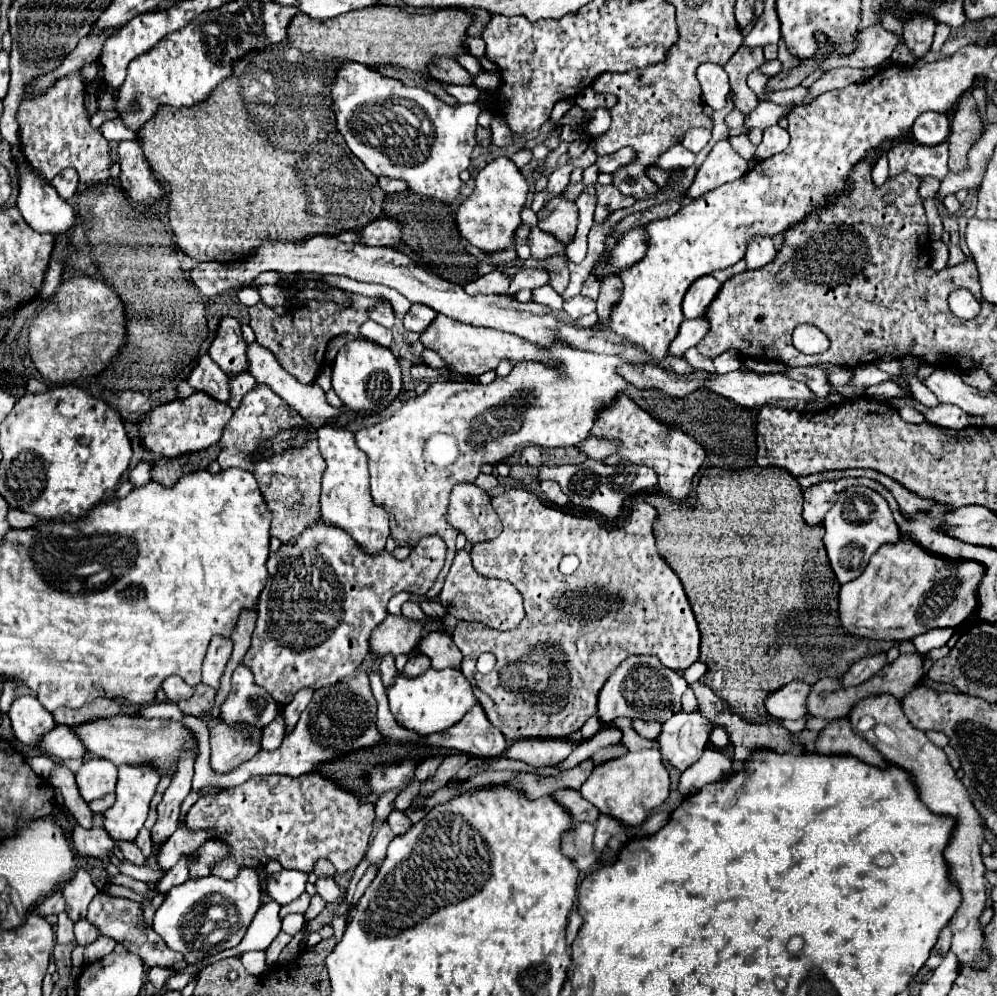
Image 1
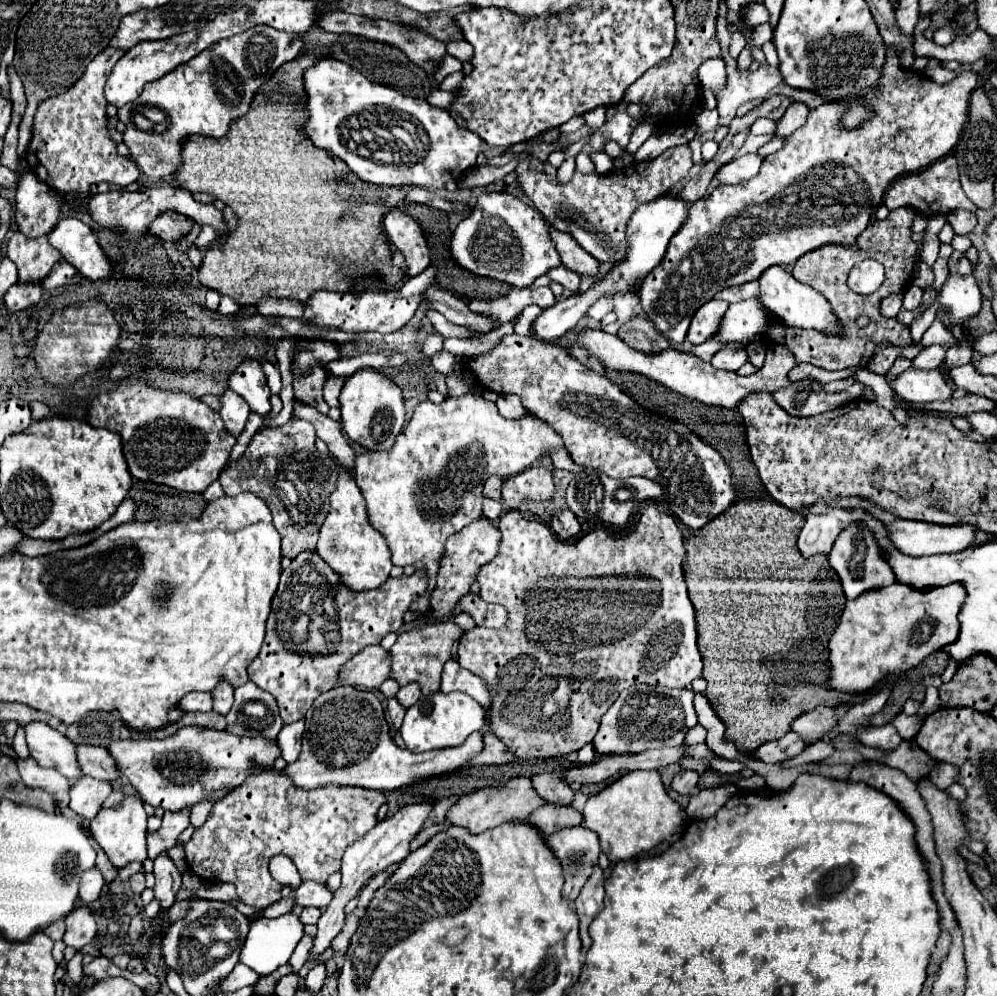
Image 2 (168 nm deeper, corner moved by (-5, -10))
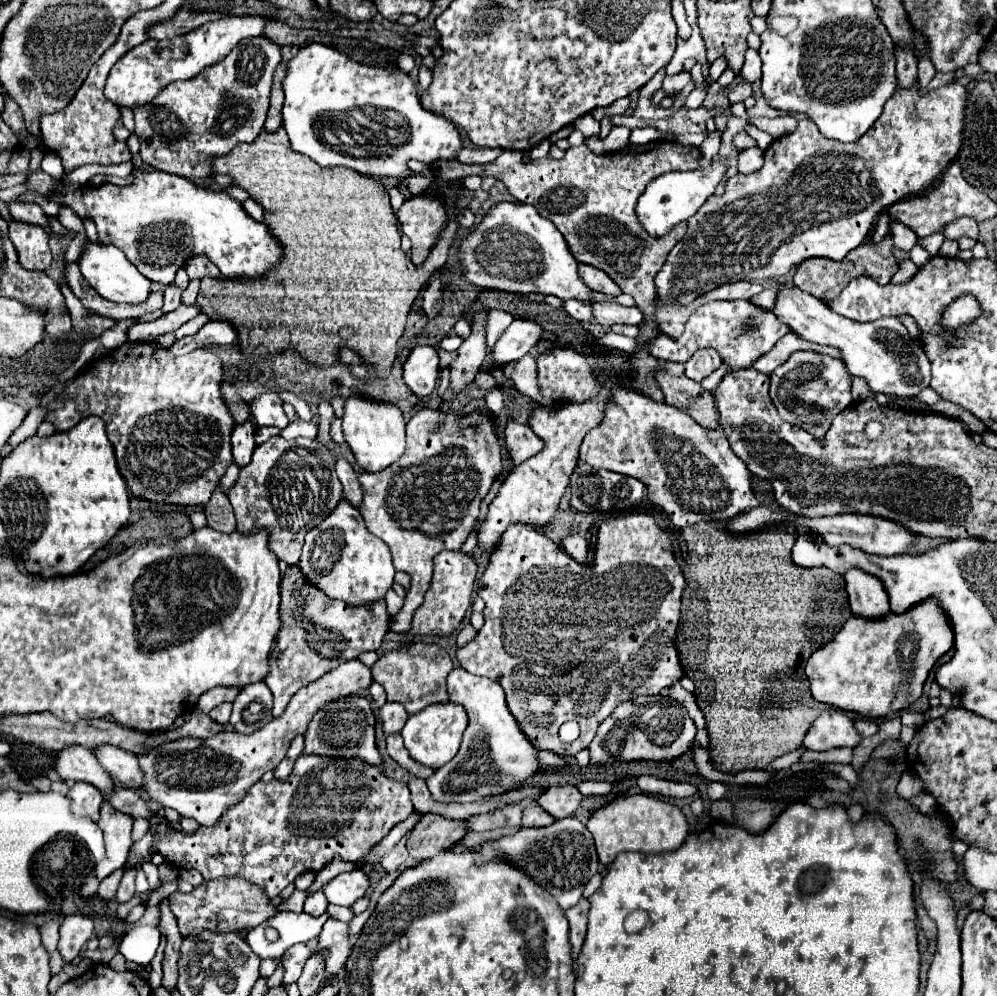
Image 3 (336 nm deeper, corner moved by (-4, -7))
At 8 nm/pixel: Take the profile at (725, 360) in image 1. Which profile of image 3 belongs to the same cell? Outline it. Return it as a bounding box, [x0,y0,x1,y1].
[684,348,722,382]

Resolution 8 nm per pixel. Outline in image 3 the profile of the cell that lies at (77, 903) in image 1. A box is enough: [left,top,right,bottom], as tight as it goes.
[58,916,94,964]

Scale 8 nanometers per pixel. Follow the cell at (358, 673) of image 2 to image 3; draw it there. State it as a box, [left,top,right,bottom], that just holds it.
[138,660,370,826]

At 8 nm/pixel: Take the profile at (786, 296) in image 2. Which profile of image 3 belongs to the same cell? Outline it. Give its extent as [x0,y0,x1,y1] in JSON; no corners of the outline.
[774,286,930,396]

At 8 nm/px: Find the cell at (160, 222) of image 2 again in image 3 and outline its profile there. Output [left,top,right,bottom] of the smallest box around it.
[186,256,224,280]

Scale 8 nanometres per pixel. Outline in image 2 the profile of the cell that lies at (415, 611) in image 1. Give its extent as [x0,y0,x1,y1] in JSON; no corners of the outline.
[391,621,463,695]

